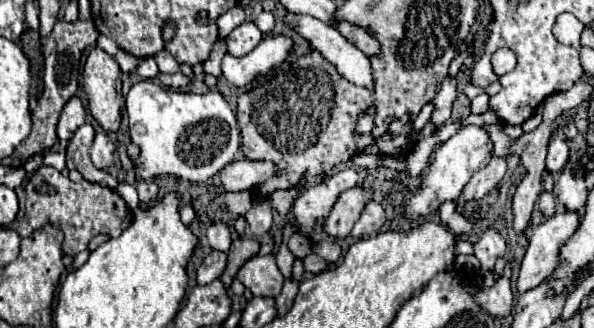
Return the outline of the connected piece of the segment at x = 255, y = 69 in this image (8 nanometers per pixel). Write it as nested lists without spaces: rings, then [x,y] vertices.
[[[267,37],[245,57],[233,57],[227,53],[221,61],[221,71],[231,85],[245,87],[257,75],[263,75],[273,65],[285,61],[291,47],[293,41],[287,37]]]

